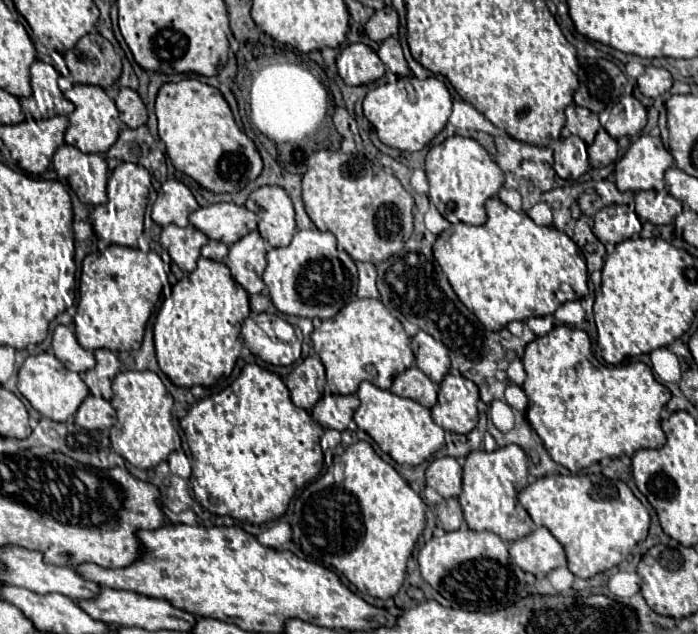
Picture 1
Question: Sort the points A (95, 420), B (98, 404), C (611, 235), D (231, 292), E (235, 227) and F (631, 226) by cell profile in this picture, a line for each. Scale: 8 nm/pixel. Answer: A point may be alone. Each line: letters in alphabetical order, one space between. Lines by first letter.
A B
C F
D
E

